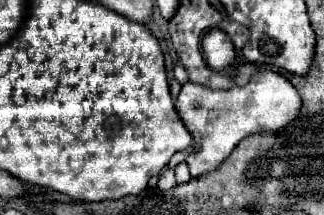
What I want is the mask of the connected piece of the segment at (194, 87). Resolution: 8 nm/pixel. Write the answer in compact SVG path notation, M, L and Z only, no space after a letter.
M260 68L246 86L234 86L230 90L212 90L202 88L202 84L186 82L176 98L176 112L194 138L194 152L186 158L188 166L192 166L190 174L196 178L218 168L230 156L234 146L250 134L282 132L292 124L292 118L300 114L300 108L302 100L296 88L282 74L268 68Z

